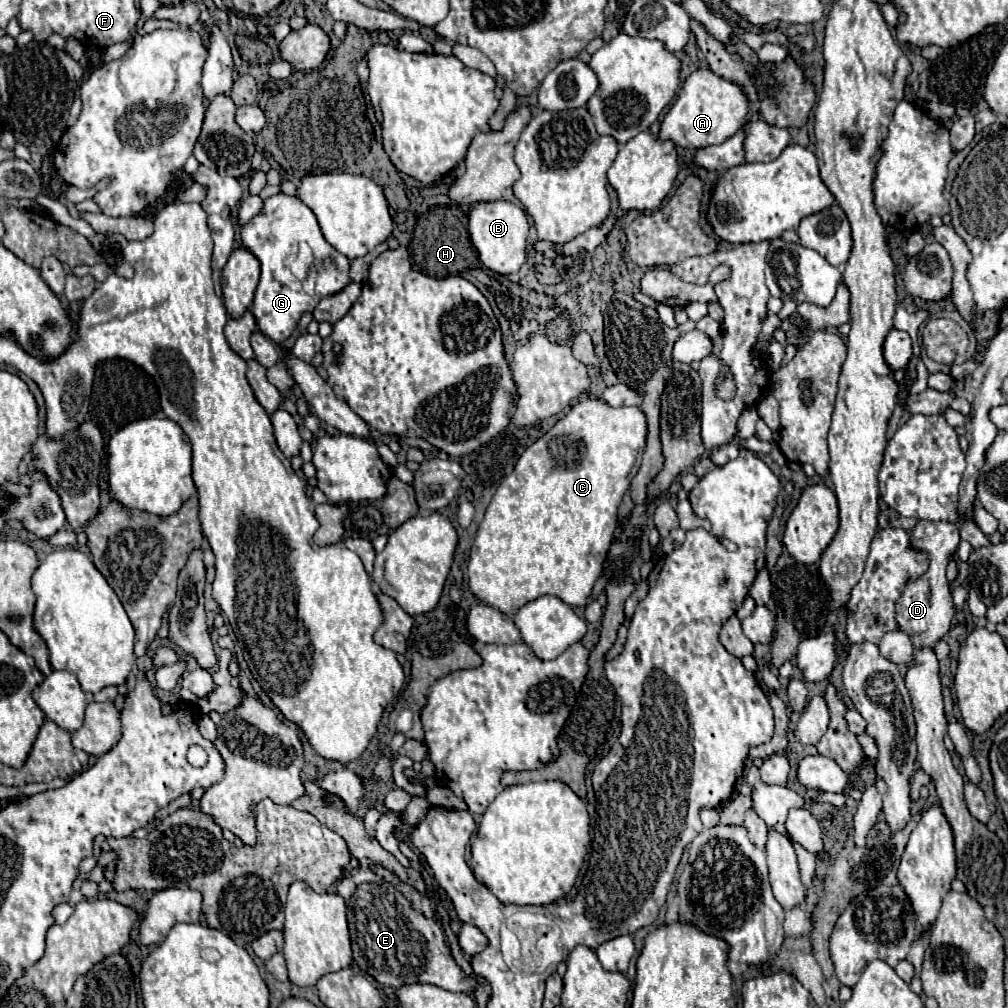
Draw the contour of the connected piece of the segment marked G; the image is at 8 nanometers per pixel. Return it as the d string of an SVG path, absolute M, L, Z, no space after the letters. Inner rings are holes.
M280 192L272 198L268 198L268 200L264 200L262 212L256 214L248 224L242 226L242 248L252 252L256 256L256 260L260 262L262 272L260 272L260 282L258 282L258 290L256 290L254 304L252 304L252 314L256 318L260 332L264 336L268 336L272 342L282 342L282 340L290 338L290 334L294 332L294 328L296 328L296 324L302 316L302 312L312 312L324 296L330 296L330 294L342 290L350 282L348 280L350 260L346 256L338 254L324 240L314 212L306 204L302 204L296 196L286 196L286 194ZM302 244L310 246L312 256L322 262L322 274L316 280L314 292L308 292L302 286L302 282L292 274L292 266L298 260ZM316 254L330 254L336 270L334 272L324 270L324 266L326 266L324 258L326 256L318 258Z

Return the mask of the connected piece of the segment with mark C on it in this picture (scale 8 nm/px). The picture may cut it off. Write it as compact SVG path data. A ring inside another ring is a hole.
M584 398L578 404L574 404L570 408L570 412L554 424L554 428L550 432L546 432L532 446L526 448L526 452L516 462L514 472L502 480L496 494L492 496L492 502L486 508L486 514L484 514L484 518L480 522L480 528L476 532L476 540L474 540L472 550L470 550L470 562L468 562L468 586L470 586L470 592L478 600L482 600L484 604L488 604L492 608L498 608L504 614L516 614L518 608L522 608L526 602L536 600L536 598L546 596L546 594L560 598L564 604L568 604L572 608L586 606L590 590L592 590L592 586L596 584L596 580L602 574L602 564L604 564L608 546L610 546L610 542L614 538L614 530L616 530L616 522L618 522L618 504L620 504L624 492L628 490L630 478L636 476L636 472L640 470L644 446L646 446L646 416L640 412L638 406L612 408L612 406L604 404L602 400L592 400L592 398Z

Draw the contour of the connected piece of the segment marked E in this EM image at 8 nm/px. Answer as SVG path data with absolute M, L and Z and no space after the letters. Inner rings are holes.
M358 870L354 876L342 878L338 882L338 894L346 900L348 904L348 928L350 928L350 940L352 940L352 952L354 952L354 962L370 974L376 982L398 988L402 984L436 984L444 990L450 992L468 992L474 988L474 982L468 980L462 970L456 966L450 948L446 944L446 936L442 926L436 920L428 920L422 914L414 912L410 902L394 890L392 884L376 876L372 870Z

